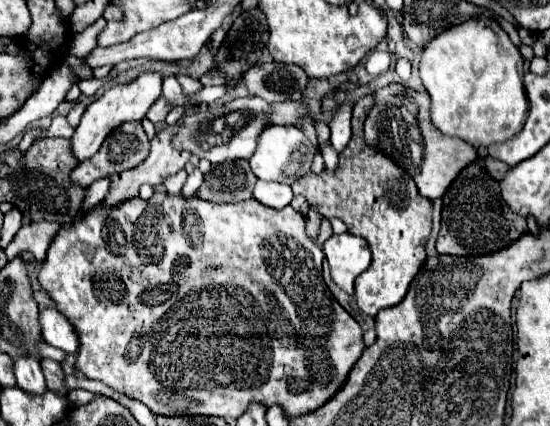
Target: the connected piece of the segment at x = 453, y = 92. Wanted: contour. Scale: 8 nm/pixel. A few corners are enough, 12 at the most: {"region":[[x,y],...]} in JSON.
{"region":[[490,18],[426,44],[434,126],[474,148],[516,136],[522,54]]}

